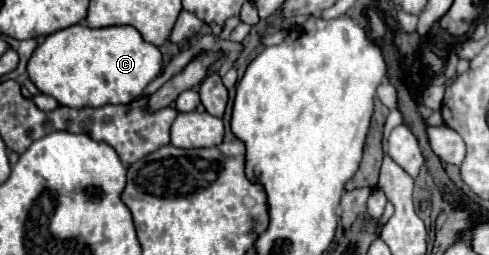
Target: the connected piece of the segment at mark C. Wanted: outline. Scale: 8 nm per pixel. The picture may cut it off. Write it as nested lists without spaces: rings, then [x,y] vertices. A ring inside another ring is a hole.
[[[73,24],[69,28],[49,34],[33,52],[27,62],[27,74],[39,92],[53,96],[61,106],[71,108],[99,108],[107,104],[127,104],[141,96],[145,86],[161,72],[161,52],[157,46],[143,40],[133,26],[107,26],[89,28],[87,24]]]

